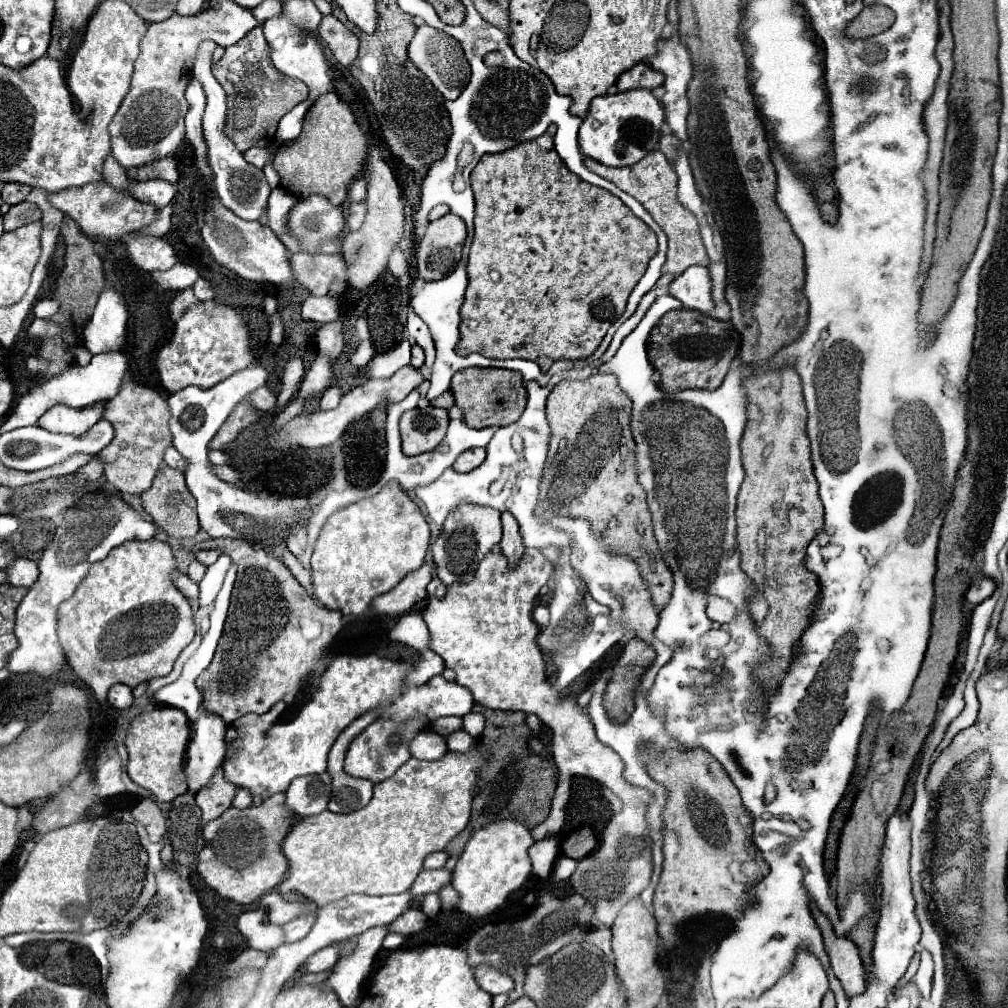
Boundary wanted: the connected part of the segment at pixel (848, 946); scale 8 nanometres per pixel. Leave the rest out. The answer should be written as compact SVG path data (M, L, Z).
M810 905L810 907L812 907L812 915L822 931L824 947L826 947L826 953L830 957L830 967L832 967L834 975L840 979L840 983L844 985L846 995L852 997L852 995L864 993L866 979L864 979L862 955L860 955L858 945L854 945L846 937L836 937L830 921L814 905Z

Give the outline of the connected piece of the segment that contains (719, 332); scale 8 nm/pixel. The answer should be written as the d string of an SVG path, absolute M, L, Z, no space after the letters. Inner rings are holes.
M670 311L666 313L660 323L652 329L650 339L648 339L648 359L650 363L656 367L656 371L660 373L660 383L658 387L664 393L674 393L678 389L716 389L720 387L720 383L724 381L724 375L730 367L730 363L734 361L734 357L738 355L738 339L734 339L732 335L732 323L730 321L720 321L720 319L712 319L706 317L698 311ZM658 327L668 327L668 333L662 333Z

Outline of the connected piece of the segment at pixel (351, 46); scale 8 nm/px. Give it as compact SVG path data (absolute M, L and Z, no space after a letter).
M332 15L322 17L322 23L318 27L318 35L330 47L336 61L342 63L344 67L348 67L356 59L358 37L350 29L346 29L346 25L342 21L338 21L336 17L332 17Z

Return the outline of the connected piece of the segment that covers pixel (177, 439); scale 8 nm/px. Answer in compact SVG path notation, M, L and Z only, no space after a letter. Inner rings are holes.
M252 365L252 367L246 367L246 369L230 375L226 381L220 381L212 389L184 387L184 389L180 389L180 391L176 391L168 397L168 405L170 405L170 413L172 413L170 431L172 431L172 437L174 437L174 447L190 463L184 475L187 488L194 491L194 495L210 495L210 497L212 495L214 497L224 495L224 493L220 493L220 489L224 489L224 491L244 491L236 485L220 481L210 471L210 461L208 461L206 453L208 453L208 443L216 435L220 425L228 419L228 415L234 411L234 407L246 395L250 395L250 381L266 381L266 375L268 375L268 371L262 365Z

